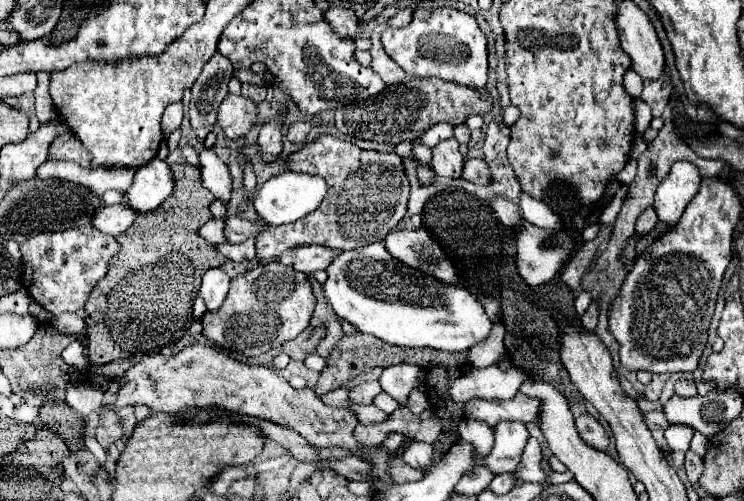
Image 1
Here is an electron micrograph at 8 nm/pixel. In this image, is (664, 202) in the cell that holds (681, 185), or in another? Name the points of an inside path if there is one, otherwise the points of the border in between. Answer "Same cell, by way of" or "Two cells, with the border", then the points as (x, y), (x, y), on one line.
Same cell, by way of (672, 192)

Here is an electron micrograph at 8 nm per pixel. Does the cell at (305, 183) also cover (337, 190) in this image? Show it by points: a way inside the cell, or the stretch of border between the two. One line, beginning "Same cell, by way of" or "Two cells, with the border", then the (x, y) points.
Two cells, with the border (269, 226), (291, 224), (309, 216), (314, 210), (318, 209), (318, 206), (328, 195), (326, 180), (322, 176), (288, 170)

